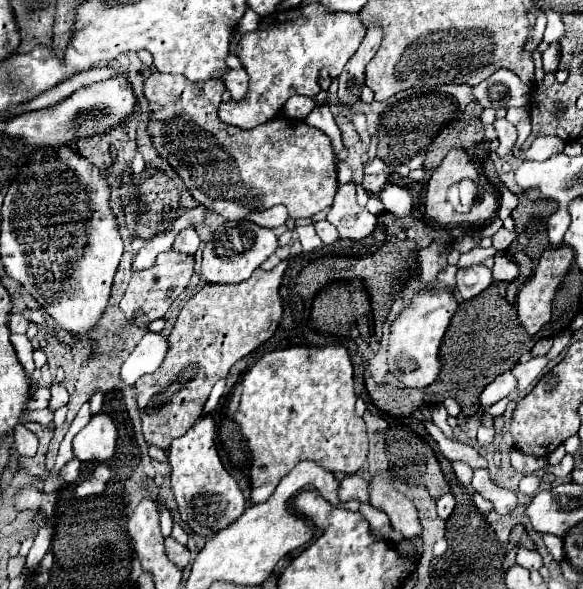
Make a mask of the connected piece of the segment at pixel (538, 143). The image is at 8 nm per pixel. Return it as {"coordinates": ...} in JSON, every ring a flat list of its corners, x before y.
{"coordinates":[[547,135,547,137,537,137,531,141,531,145,523,151,519,147,515,147,513,155,521,161,545,161,549,159,551,155,555,153,561,153,565,147,565,141,559,139,559,137,553,137,553,135]]}

